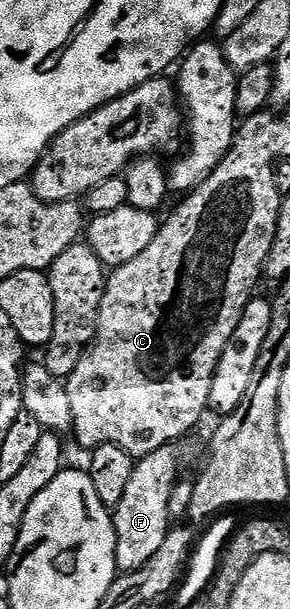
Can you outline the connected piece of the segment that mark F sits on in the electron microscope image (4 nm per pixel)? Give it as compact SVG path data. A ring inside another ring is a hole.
M176 441L157 449L157 453L149 453L144 459L136 462L133 478L125 489L125 497L113 508L115 521L115 566L120 572L137 571L146 565L150 558L161 549L169 532L169 497L175 484L180 482L179 470L187 463L191 451Z

